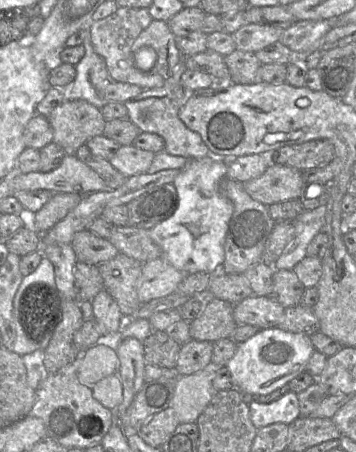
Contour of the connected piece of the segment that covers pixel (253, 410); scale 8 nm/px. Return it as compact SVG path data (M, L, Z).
M288 392L270 403L252 401L248 405L250 419L256 429L274 424L291 424L300 417L297 394Z

